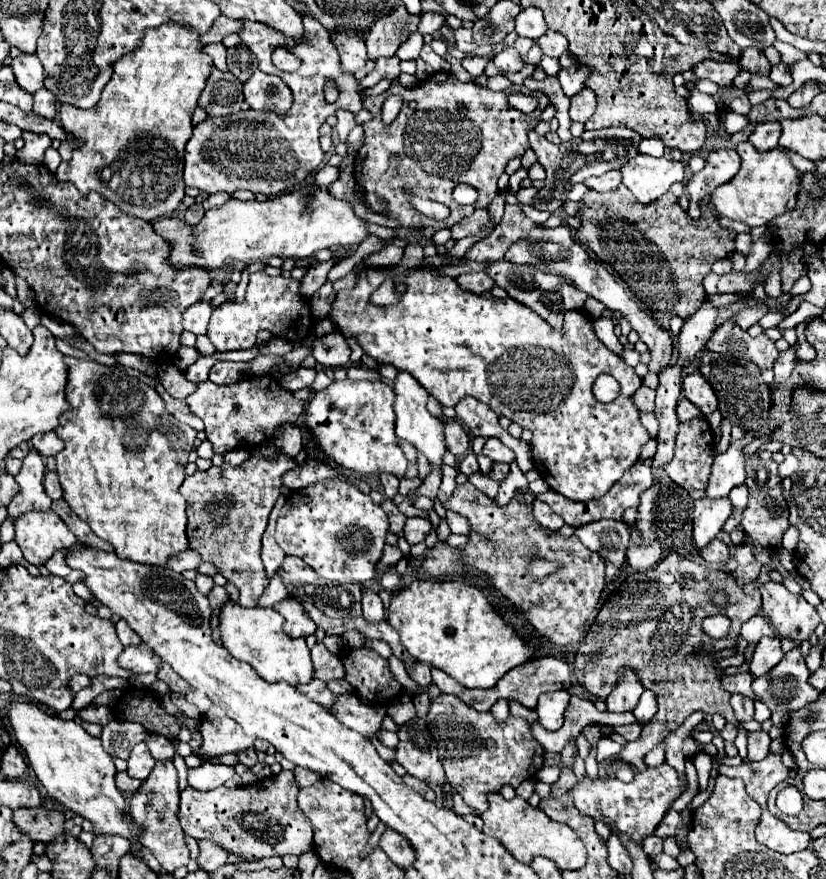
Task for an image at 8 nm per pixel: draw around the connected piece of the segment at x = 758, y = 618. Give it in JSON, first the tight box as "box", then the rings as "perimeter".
{"box":[740,615,774,645],"perimeter":[[[754,615],[750,621],[746,621],[740,629],[742,639],[746,639],[750,645],[758,643],[762,637],[774,637],[774,629],[770,621],[766,621],[762,615]]]}

